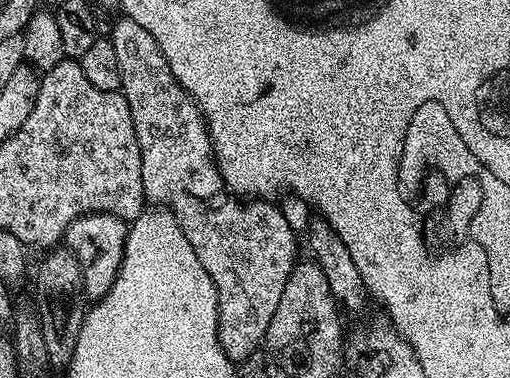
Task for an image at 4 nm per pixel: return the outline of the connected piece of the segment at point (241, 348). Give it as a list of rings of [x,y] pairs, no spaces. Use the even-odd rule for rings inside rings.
[[[129,18],[113,21],[108,37],[116,46],[116,58],[120,62],[121,93],[132,110],[132,122],[136,138],[142,151],[142,177],[144,194],[154,206],[165,206],[178,220],[188,242],[196,250],[204,270],[218,287],[218,341],[224,354],[232,362],[246,360],[259,351],[262,339],[266,337],[268,322],[280,306],[280,294],[284,294],[284,282],[288,282],[290,272],[295,266],[298,240],[290,220],[277,208],[277,203],[266,198],[250,198],[243,202],[226,187],[214,159],[214,143],[210,141],[210,129],[198,103],[178,85],[172,74],[156,38],[140,26],[140,22]]]

